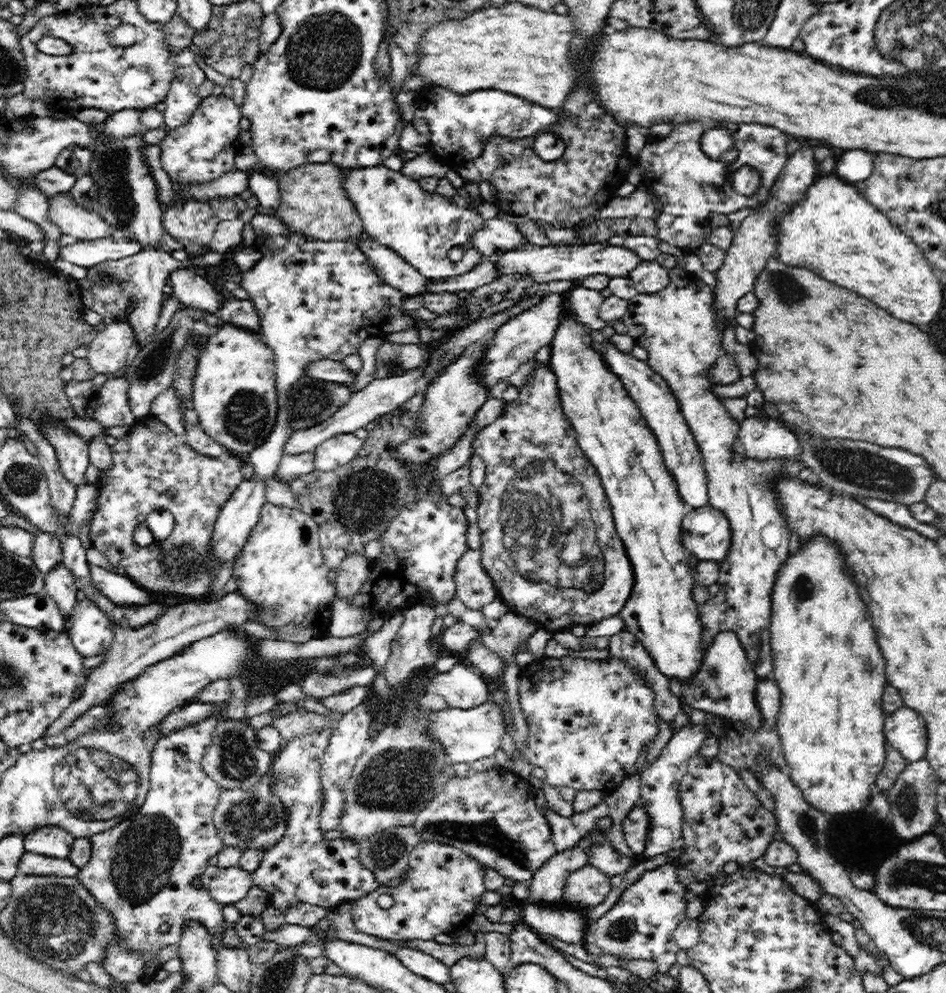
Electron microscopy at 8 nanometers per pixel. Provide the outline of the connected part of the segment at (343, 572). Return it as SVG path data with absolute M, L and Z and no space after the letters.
M352 552L342 560L335 572L336 578L332 581L336 588L335 598L350 600L350 596L354 596L366 582L370 574L370 561L364 553Z

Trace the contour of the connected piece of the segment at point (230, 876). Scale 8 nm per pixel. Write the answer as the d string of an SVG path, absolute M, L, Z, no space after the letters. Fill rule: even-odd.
M239 866L222 868L210 880L207 890L218 904L222 906L232 905L242 900L254 885L251 876Z

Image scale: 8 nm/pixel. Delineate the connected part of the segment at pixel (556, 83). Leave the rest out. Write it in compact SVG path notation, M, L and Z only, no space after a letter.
M518 1L506 2L501 6L488 5L476 12L468 13L466 18L462 18L462 20L446 20L428 27L424 36L422 36L422 42L418 44L418 50L420 50L420 54L418 54L418 74L422 76L424 82L436 84L436 87L444 87L459 95L465 95L476 90L498 88L502 92L516 94L516 96L542 105L544 108L556 110L564 104L566 96L570 96L570 88L574 88L574 80L578 80L578 76L574 76L574 72L570 72L570 56L567 56L567 53L570 52L570 36L574 36L574 32L574 19L570 18L568 14L558 14L553 10L543 11L539 8L520 4Z

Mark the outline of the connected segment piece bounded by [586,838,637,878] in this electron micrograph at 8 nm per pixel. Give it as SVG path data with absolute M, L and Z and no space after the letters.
M609 838L604 840L604 844L594 844L586 855L591 866L610 878L624 875L637 861L622 855L609 843Z

